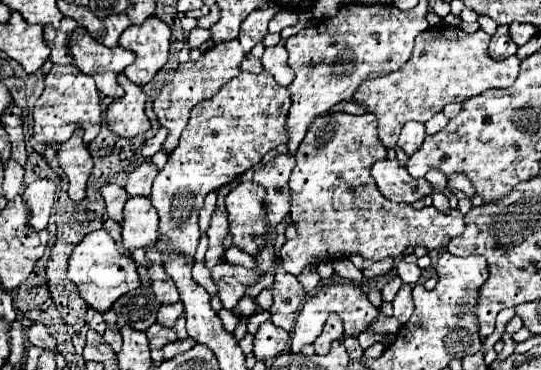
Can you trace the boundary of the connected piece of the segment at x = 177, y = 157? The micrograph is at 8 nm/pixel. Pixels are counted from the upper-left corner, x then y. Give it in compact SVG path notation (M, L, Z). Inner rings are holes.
M267 71L255 73L241 73L239 77L231 79L221 91L205 101L199 103L189 117L189 123L181 135L177 149L169 155L167 165L157 173L151 193L151 203L159 213L159 241L153 249L147 249L147 257L151 259L149 277L151 287L161 303L177 303L177 287L165 271L161 271L161 243L165 247L173 247L177 251L185 251L187 255L195 255L199 243L199 209L203 207L203 199L207 193L217 191L221 185L231 183L247 169L255 167L263 155L275 149L281 143L289 141L287 135L287 115L291 107L291 95L285 87L281 87L273 75Z

